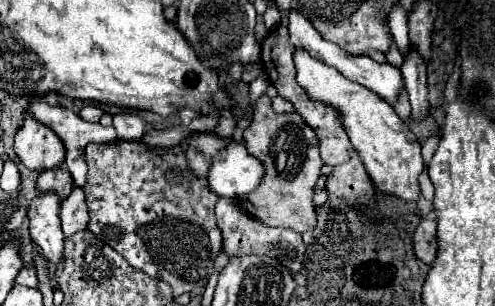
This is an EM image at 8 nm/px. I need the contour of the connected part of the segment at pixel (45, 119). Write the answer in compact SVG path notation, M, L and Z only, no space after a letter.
M37 102L37 104L33 104L29 110L27 110L27 114L31 114L35 120L39 120L39 122L43 122L43 124L47 124L61 140L63 140L63 144L65 144L65 150L67 150L67 156L65 156L65 164L67 164L67 168L69 168L69 172L71 172L71 176L73 176L73 180L75 180L75 184L79 186L79 188L83 188L85 186L85 182L87 182L87 164L85 164L85 146L87 144L91 144L91 142L101 142L101 144L107 144L107 142L113 142L113 140L117 140L117 134L115 134L115 128L111 126L111 128L105 128L105 126L101 126L101 124L91 124L91 122L85 122L83 118L79 118L77 114L73 114L73 112L69 112L69 110L65 110L65 108L55 108L55 106L49 106L49 104L45 104L45 102Z

